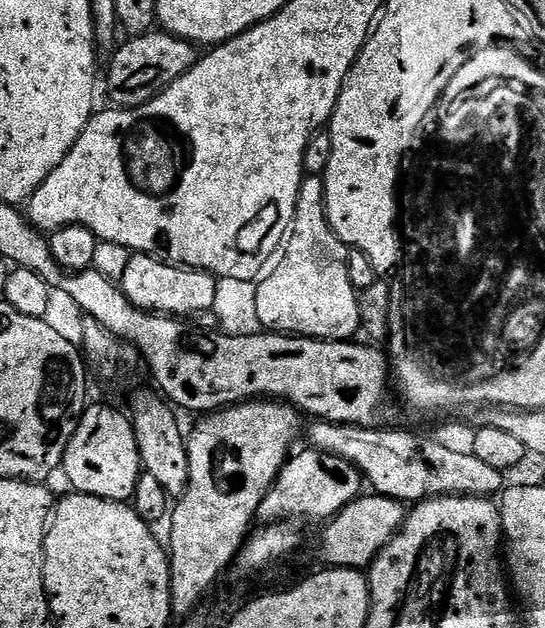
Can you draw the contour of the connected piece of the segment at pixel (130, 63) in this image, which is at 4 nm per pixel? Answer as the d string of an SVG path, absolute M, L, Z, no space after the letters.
M149 32L129 37L129 42L124 47L121 45L111 55L113 58L108 66L108 86L112 89L113 107L127 108L146 104L170 84L174 84L178 76L194 68L198 60L198 50L193 43L187 42L184 38L176 38L167 32L156 33Z

